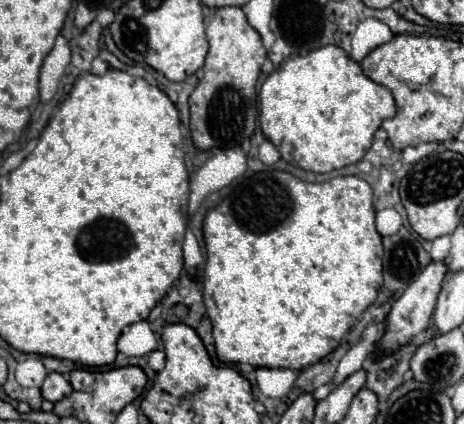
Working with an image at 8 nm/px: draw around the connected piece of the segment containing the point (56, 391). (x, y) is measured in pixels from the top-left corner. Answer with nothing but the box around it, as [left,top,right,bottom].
[41,372,71,402]

